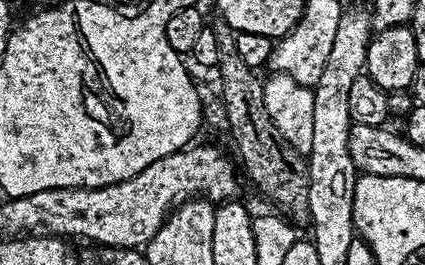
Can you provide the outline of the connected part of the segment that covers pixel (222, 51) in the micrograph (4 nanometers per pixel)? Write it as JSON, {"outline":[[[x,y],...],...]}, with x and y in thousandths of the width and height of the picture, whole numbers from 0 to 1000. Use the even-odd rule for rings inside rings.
{"outline":[[[508,72],[504,87],[501,117],[515,192],[511,283],[525,313],[525,438],[534,449],[544,528],[553,540],[565,596],[572,600],[572,634],[581,645],[584,672],[609,706],[612,732],[624,751],[640,755],[659,785],[649,789],[687,849],[729,849],[722,608],[675,547],[673,528],[642,475],[619,396],[619,317],[562,215],[562,181],[553,170],[555,125],[546,121],[527,75]]]}

